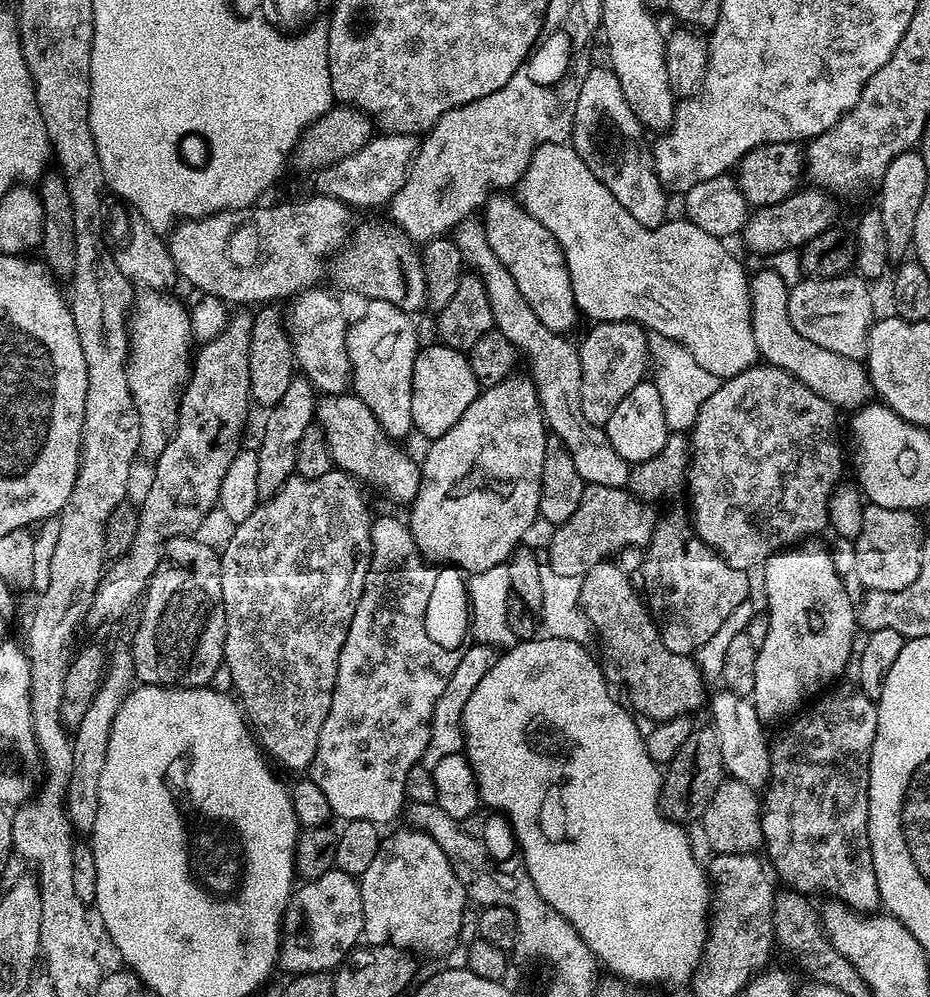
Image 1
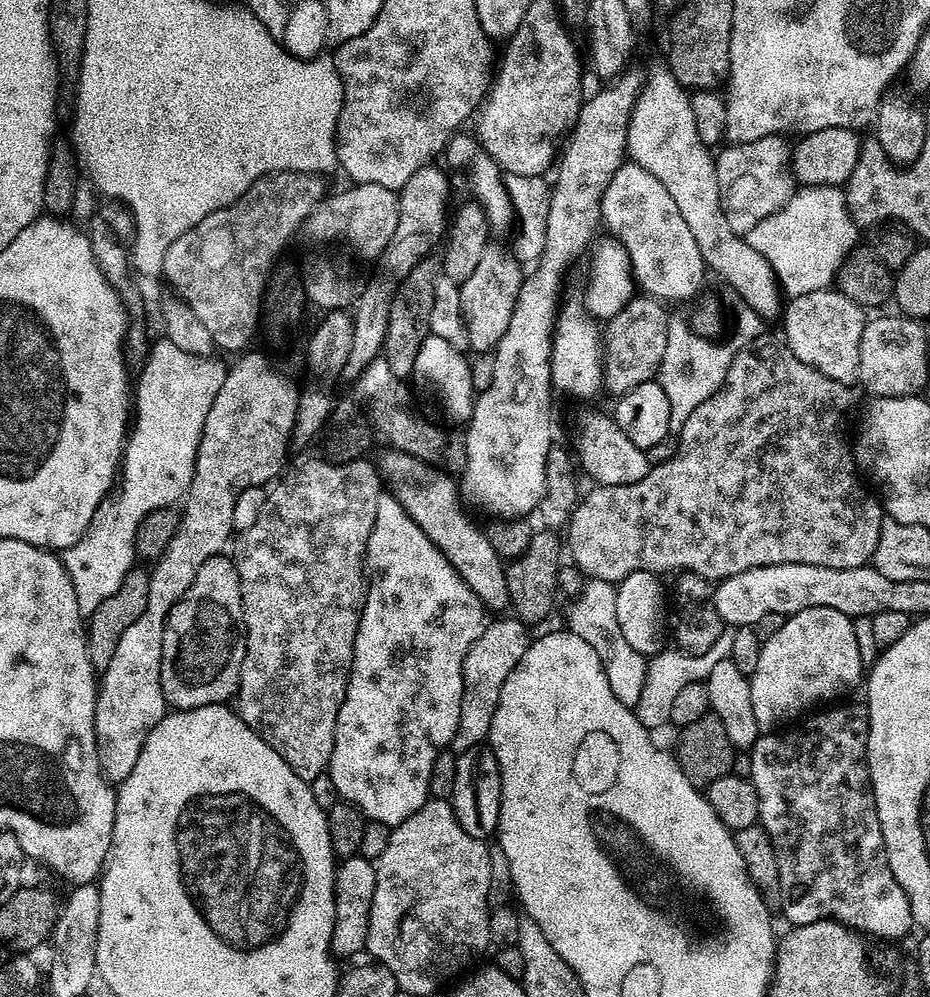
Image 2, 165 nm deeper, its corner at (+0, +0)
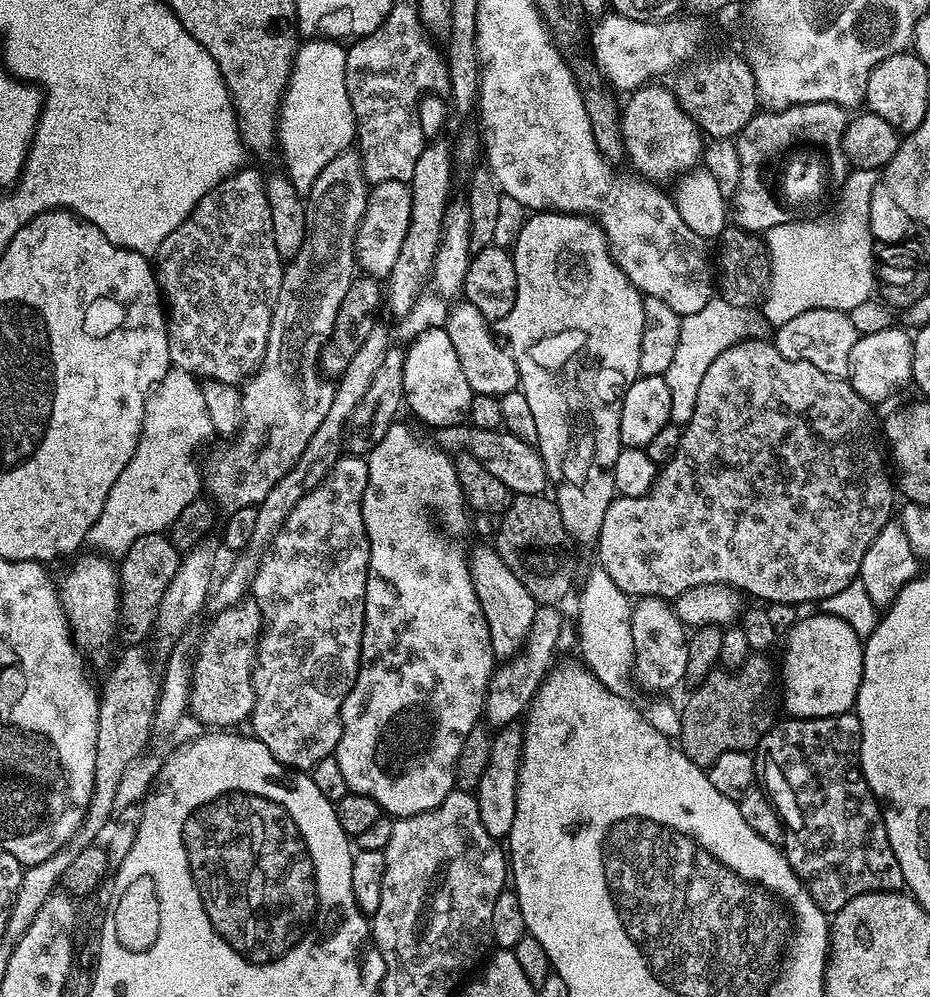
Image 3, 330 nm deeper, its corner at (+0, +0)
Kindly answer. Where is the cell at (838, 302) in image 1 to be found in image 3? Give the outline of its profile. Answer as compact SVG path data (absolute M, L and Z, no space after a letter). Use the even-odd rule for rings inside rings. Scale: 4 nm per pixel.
M826 308L806 310L806 314L798 314L790 318L790 322L779 325L775 332L774 343L782 358L810 362L810 366L818 366L822 374L847 377L850 370L850 350L854 350L858 335L849 313Z

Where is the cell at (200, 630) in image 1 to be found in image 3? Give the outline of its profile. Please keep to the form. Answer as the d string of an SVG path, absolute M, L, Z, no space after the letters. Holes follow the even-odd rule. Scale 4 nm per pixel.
M241 598L234 604L221 607L217 612L220 613L209 622L208 629L196 648L188 708L209 729L232 730L251 717L254 702L250 702L250 698L254 696L250 694L254 694L254 686L252 682L246 682L244 668L240 668L240 672L230 668L230 654L256 654L262 621L258 602L251 598Z

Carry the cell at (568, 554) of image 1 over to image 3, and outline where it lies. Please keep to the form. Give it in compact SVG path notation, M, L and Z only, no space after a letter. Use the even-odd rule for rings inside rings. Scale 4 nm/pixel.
M767 339L740 340L734 346L722 350L722 354L718 354L718 358L710 362L710 370L706 370L706 375L702 377L702 387L698 390L698 406L694 406L690 422L683 425L674 458L670 458L670 462L666 462L657 471L652 489L641 496L617 495L610 502L610 510L606 510L606 518L602 518L602 534L598 545L599 567L610 574L614 586L618 586L618 590L625 592L629 598L675 598L686 590L703 584L730 584L737 590L745 593L748 591L750 595L757 596L760 599L757 601L768 604L788 603L802 606L811 600L819 602L830 598L830 594L838 594L838 590L850 586L850 582L859 577L862 558L866 558L870 542L878 538L882 526L886 526L894 516L894 480L886 463L881 437L878 435L878 420L876 424L872 412L873 405L868 404L847 379L822 374L822 370L818 370L818 366L810 366L810 362L782 358L775 343Z

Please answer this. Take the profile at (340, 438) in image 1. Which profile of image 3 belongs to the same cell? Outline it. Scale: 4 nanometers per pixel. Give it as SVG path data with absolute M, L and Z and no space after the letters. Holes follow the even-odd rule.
M491 543L480 544L473 552L471 549L468 569L474 582L474 594L478 594L478 602L482 606L482 614L490 630L493 657L515 656L524 647L528 631L536 617L538 605L535 598L530 594L530 590L526 590L526 586L522 586L522 582L518 582L518 578L514 578L510 566L502 562Z

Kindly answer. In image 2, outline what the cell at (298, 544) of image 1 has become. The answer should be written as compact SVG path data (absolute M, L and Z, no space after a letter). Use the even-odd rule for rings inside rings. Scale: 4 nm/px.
M327 458L308 460L297 466L293 472L285 471L267 489L268 497L262 506L258 519L250 530L239 533L235 537L234 547L230 555L236 564L240 589L242 590L242 610L244 611L244 657L240 671L240 685L234 697L235 711L259 734L267 744L298 774L298 778L312 781L314 778L325 775L330 754L334 750L334 730L338 722L338 710L346 698L346 686L352 669L354 658L354 638L358 634L358 622L364 609L364 594L366 591L366 557L368 555L368 539L370 530L374 530L374 513L378 507L378 498L382 494L380 469L368 458L351 460L345 464L334 464Z

